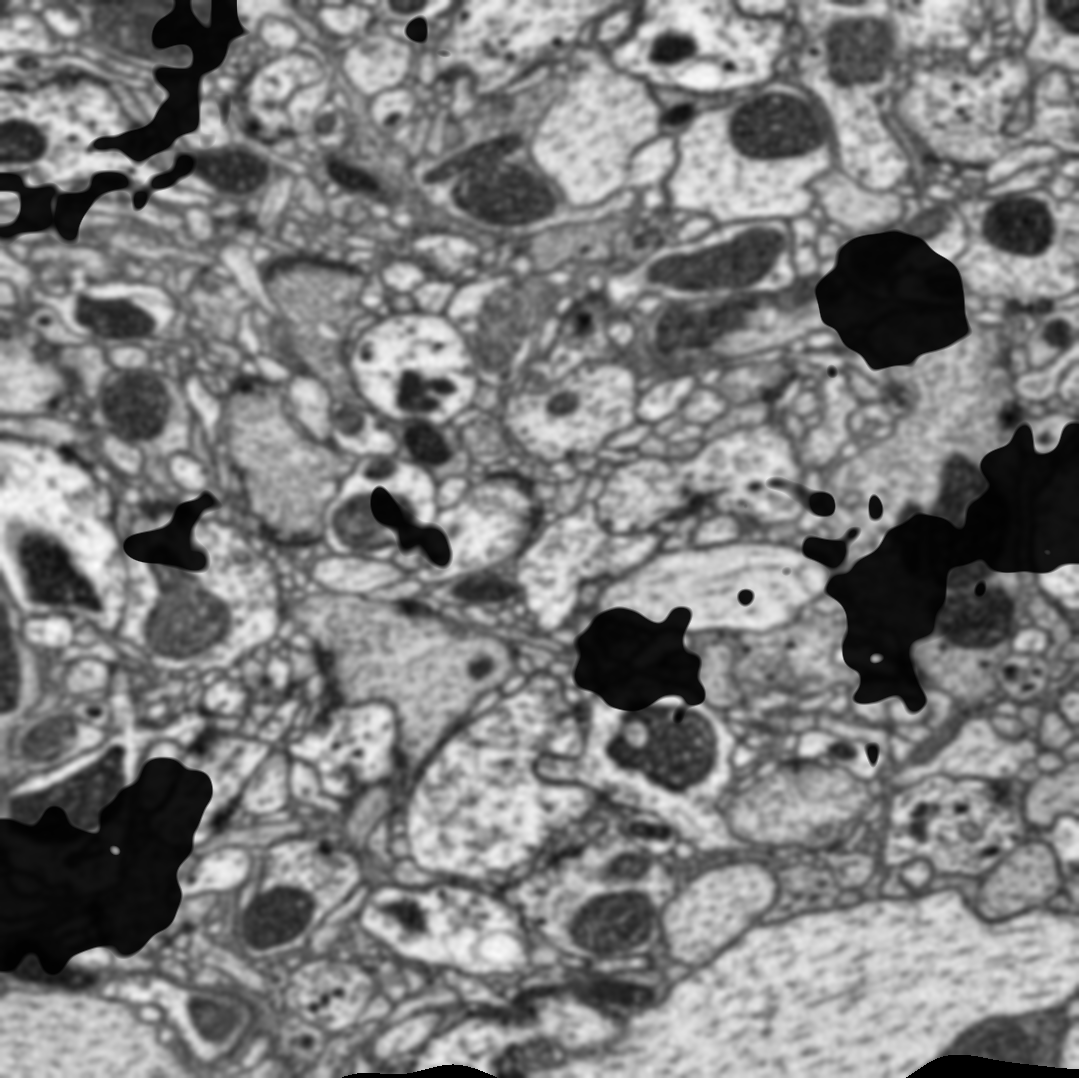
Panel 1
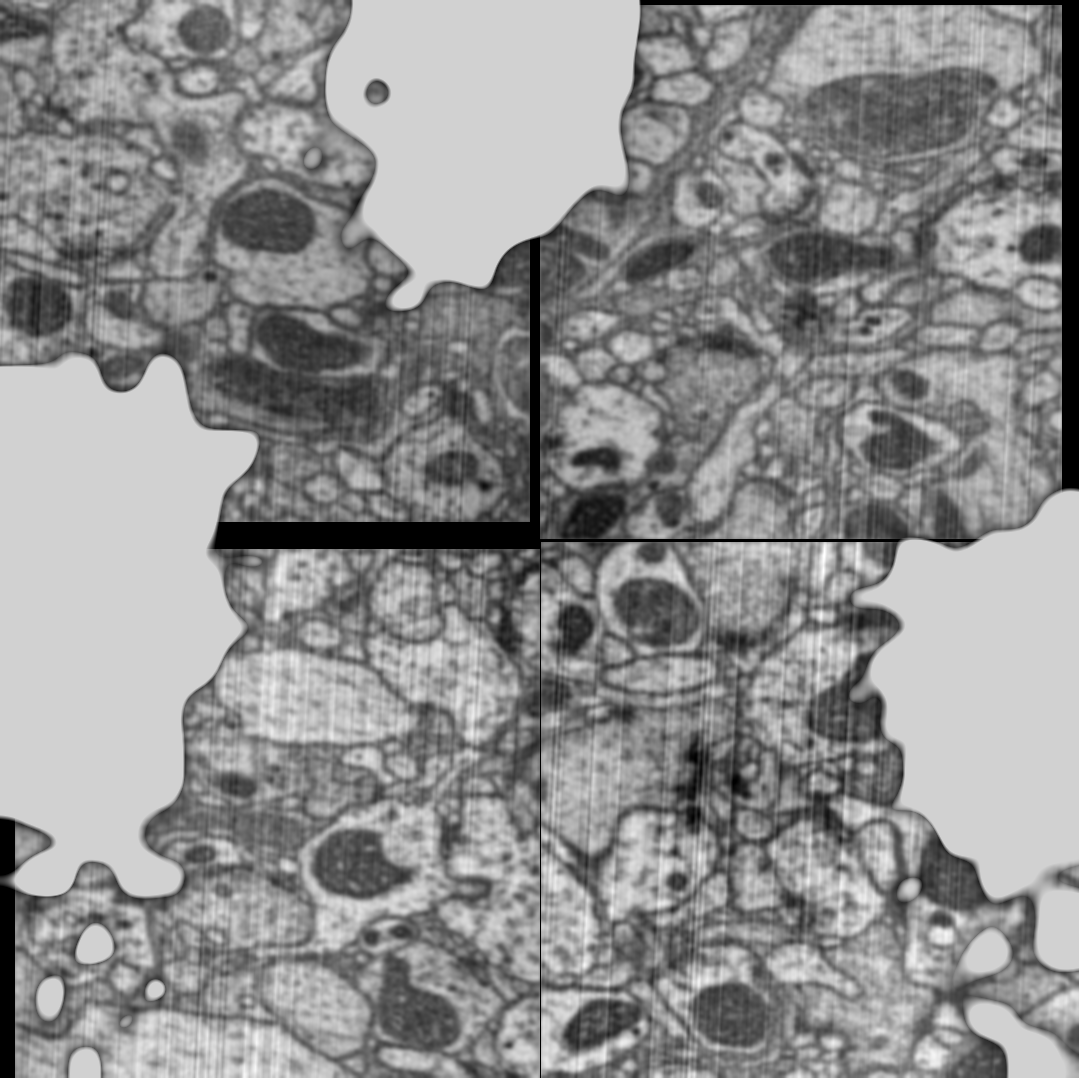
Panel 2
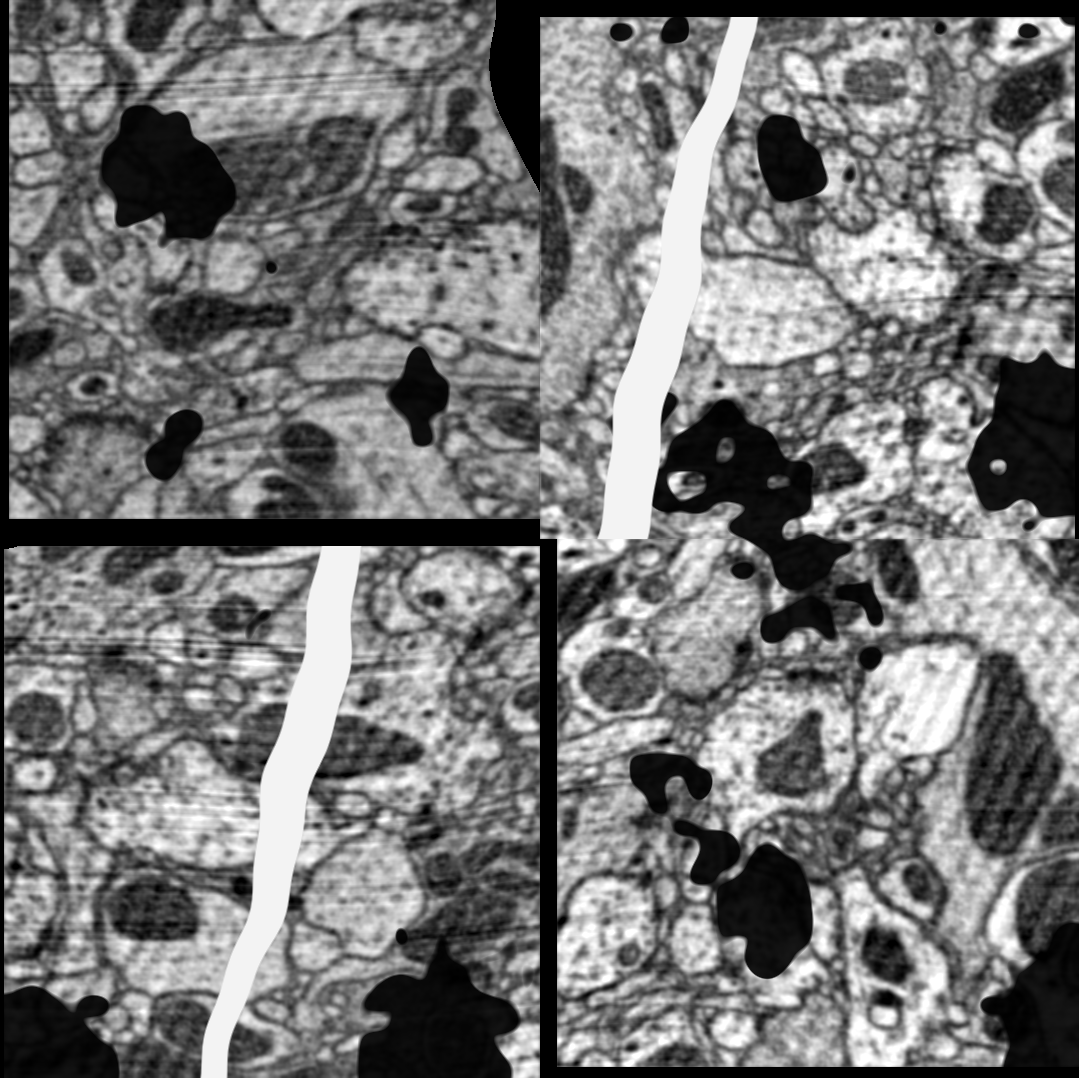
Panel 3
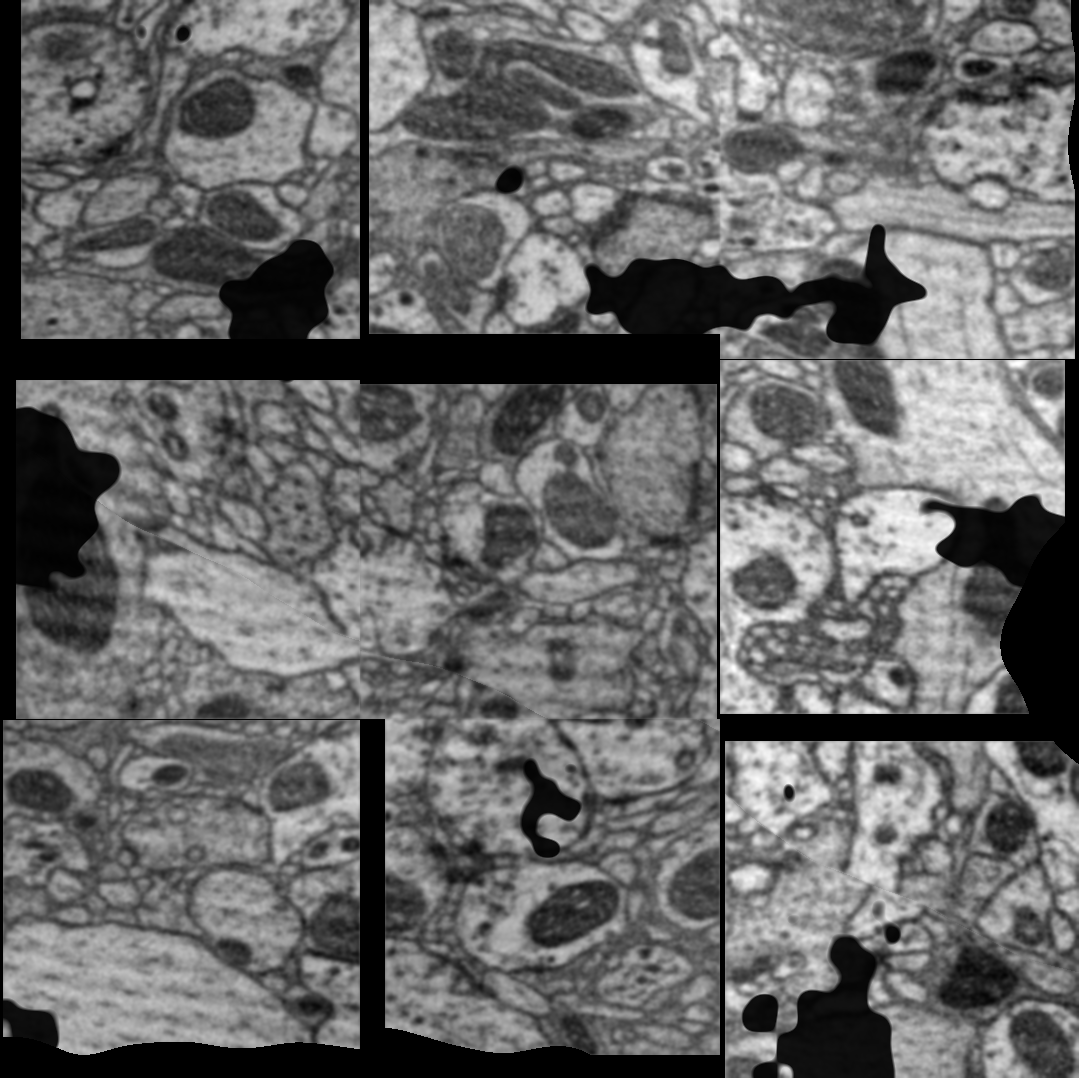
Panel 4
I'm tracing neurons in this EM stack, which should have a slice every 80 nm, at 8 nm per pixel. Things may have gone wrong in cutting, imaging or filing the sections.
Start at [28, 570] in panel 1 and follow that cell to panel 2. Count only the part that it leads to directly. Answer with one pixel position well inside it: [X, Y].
[966, 904]

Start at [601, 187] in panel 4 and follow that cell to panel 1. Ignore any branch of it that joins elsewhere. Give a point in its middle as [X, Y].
[401, 277]

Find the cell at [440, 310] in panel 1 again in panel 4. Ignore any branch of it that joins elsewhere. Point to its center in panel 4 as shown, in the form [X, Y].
[552, 204]

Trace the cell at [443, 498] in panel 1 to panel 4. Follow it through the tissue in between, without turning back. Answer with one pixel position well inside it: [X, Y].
[495, 477]

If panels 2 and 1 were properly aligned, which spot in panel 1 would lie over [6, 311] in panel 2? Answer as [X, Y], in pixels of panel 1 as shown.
[1044, 230]

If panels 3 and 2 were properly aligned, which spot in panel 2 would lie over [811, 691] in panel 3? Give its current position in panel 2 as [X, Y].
[868, 638]

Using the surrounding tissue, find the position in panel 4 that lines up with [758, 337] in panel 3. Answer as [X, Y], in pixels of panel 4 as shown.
[266, 645]

